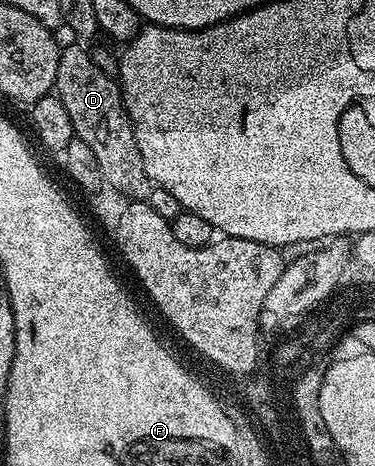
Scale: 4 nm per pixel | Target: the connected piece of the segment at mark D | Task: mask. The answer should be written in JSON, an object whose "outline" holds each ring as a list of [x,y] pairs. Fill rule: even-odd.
{"outline":[[[66,44],[61,48],[54,93],[60,98],[62,107],[66,107],[66,115],[70,115],[75,140],[84,141],[86,147],[94,151],[94,159],[98,159],[98,167],[104,176],[104,185],[117,189],[124,199],[147,201],[154,186],[144,170],[119,84],[106,75],[98,63],[94,63],[87,48]]]}

